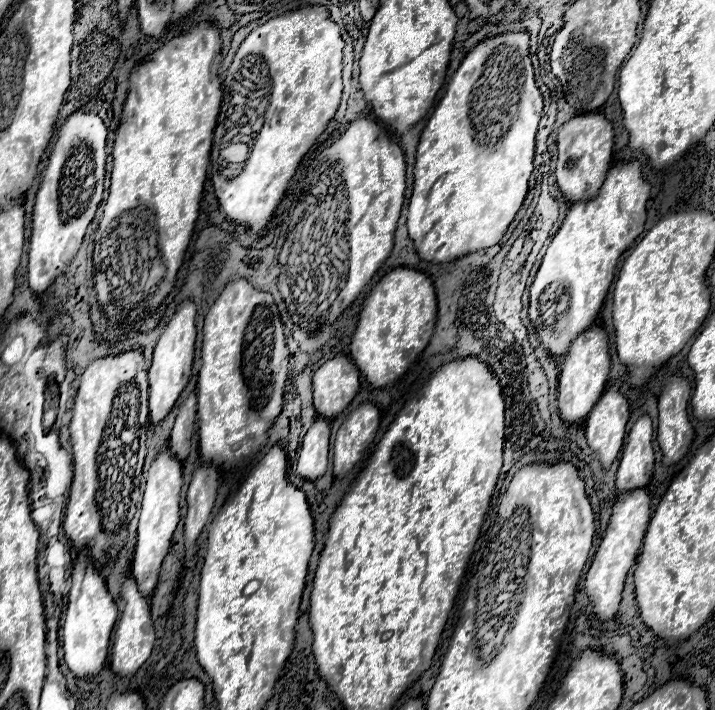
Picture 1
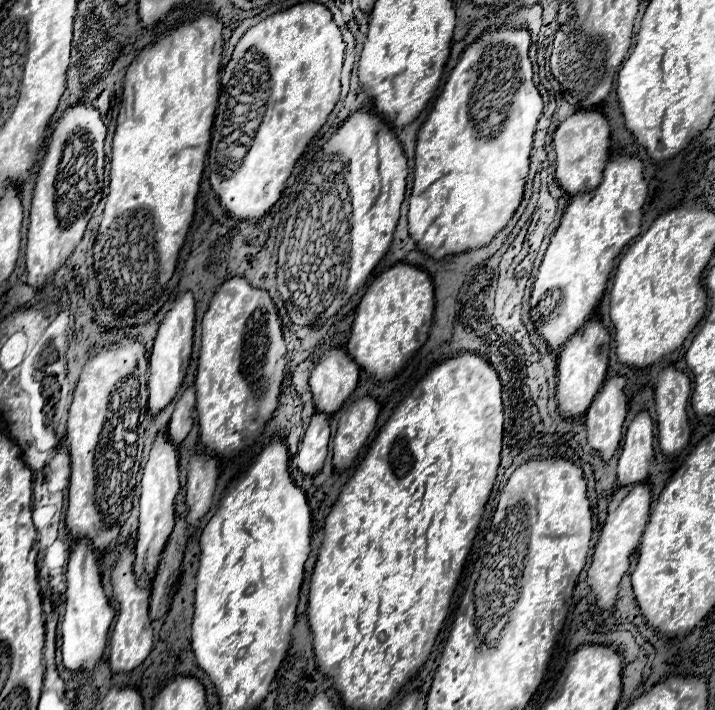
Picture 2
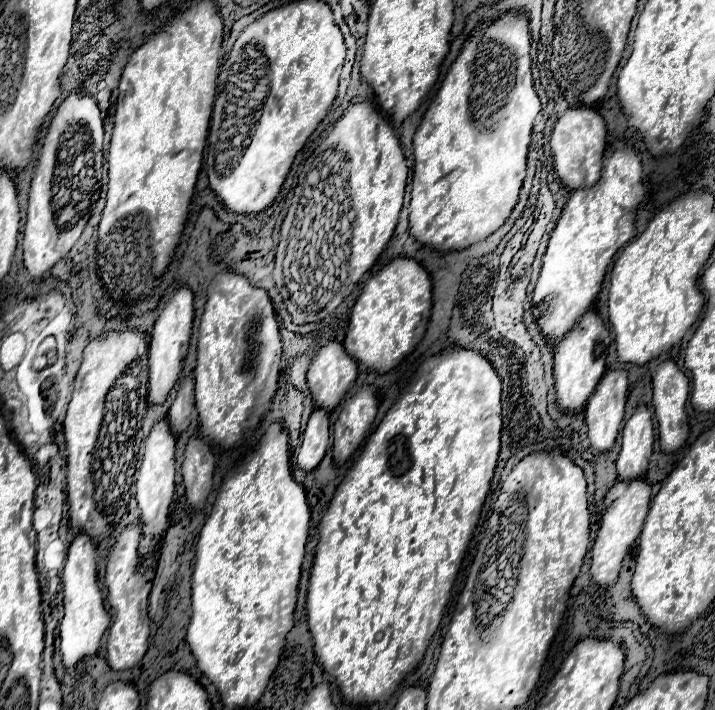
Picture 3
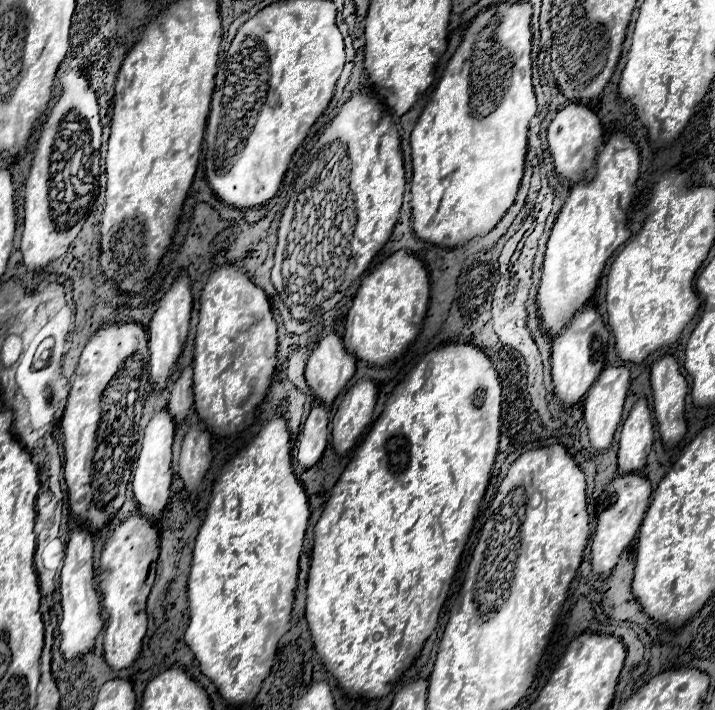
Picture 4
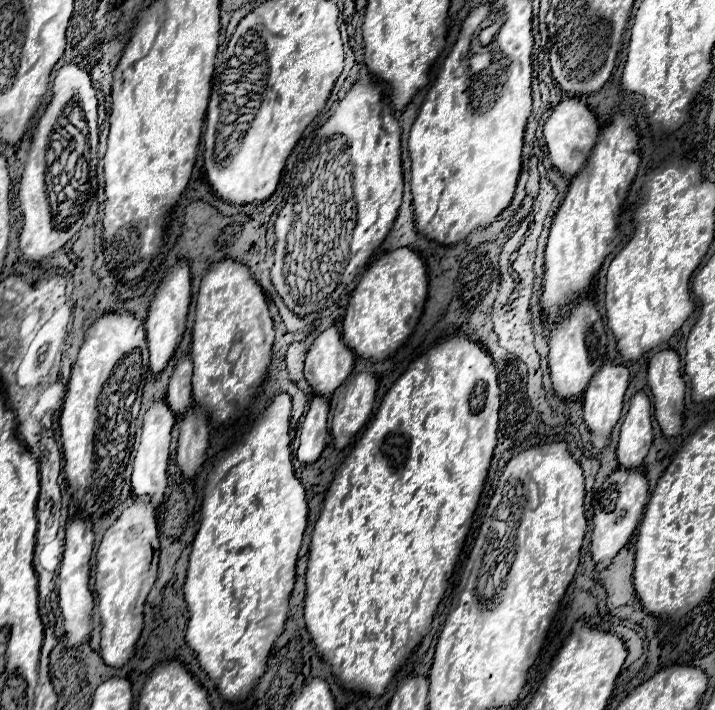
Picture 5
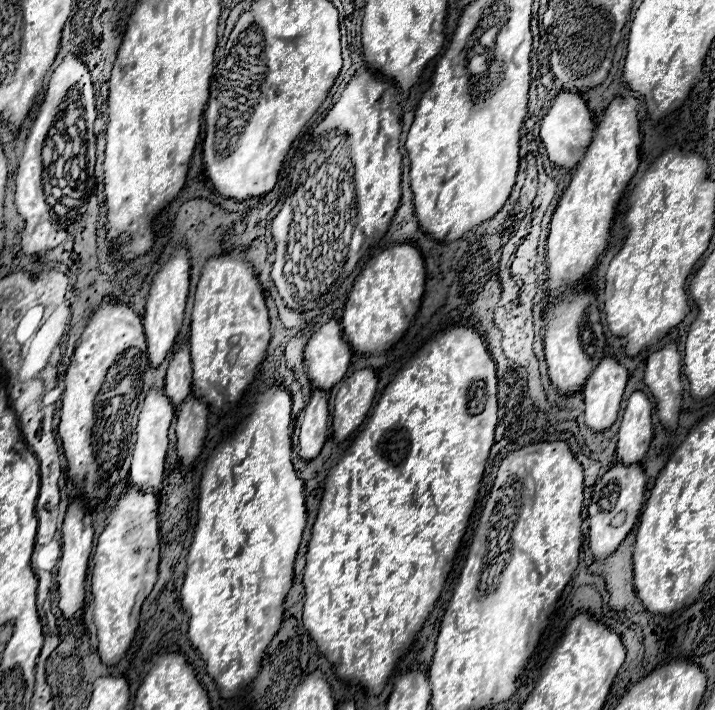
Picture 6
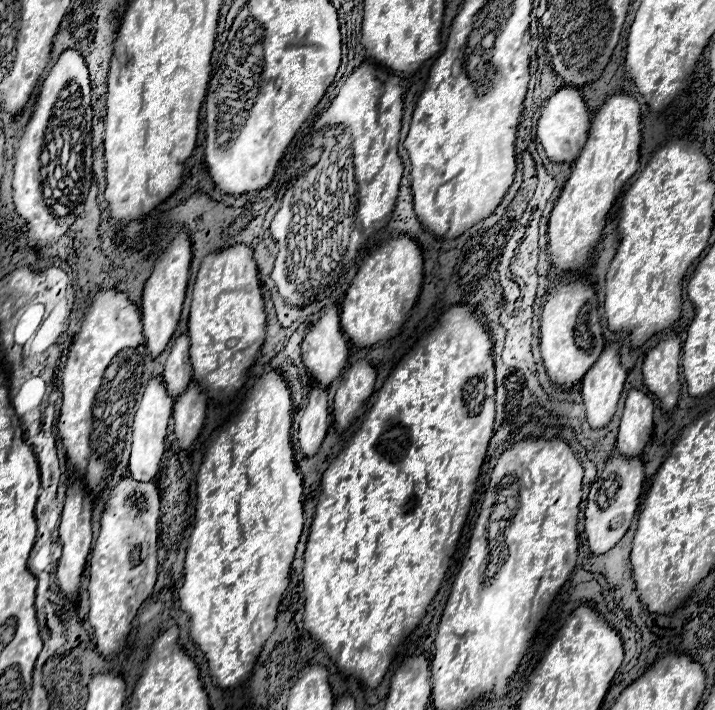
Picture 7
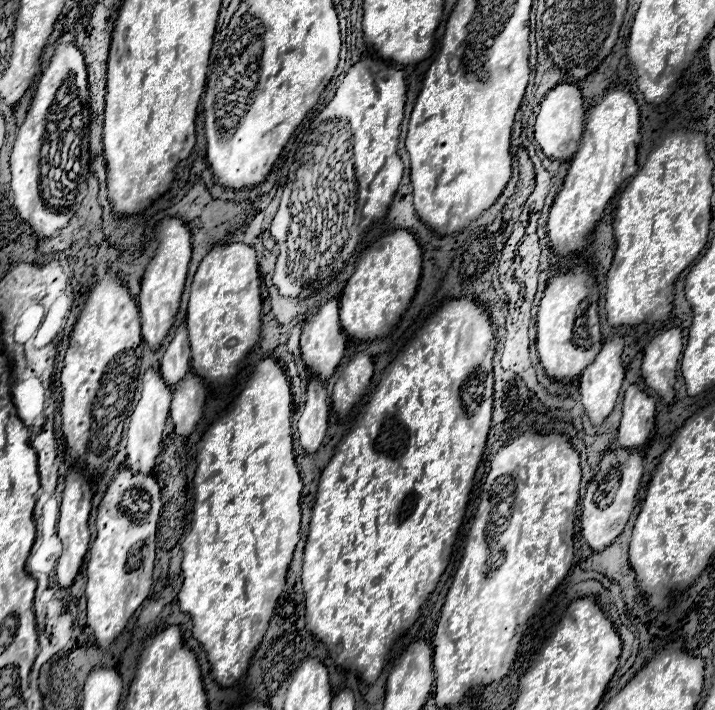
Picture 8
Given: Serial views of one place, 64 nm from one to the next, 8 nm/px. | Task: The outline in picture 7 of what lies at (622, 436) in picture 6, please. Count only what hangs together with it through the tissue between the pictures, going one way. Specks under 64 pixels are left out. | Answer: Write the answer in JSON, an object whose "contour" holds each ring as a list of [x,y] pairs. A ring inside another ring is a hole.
{"contour":[[[630,390],[626,396],[626,404],[624,404],[624,414],[622,414],[620,430],[618,430],[618,440],[616,440],[616,450],[620,454],[626,454],[626,458],[634,458],[634,454],[640,456],[644,446],[648,444],[648,440],[652,436],[652,430],[654,430],[654,402],[652,402],[652,398],[648,398],[640,390]]]}

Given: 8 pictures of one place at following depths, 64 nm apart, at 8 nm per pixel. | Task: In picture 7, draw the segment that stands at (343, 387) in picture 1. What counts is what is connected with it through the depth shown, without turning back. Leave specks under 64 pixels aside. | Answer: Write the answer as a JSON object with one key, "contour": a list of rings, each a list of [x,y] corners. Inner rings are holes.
{"contour":[[[326,306],[320,320],[314,322],[302,340],[302,362],[312,378],[324,388],[342,374],[348,360],[348,342],[340,328],[336,306]]]}

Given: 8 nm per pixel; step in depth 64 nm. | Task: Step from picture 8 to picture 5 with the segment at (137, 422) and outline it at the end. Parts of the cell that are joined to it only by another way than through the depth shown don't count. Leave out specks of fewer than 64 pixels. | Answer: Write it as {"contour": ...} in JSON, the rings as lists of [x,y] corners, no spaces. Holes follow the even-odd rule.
{"contour":[[[166,400],[152,402],[150,408],[144,414],[142,422],[142,436],[140,446],[134,456],[134,470],[132,470],[132,492],[138,496],[150,496],[154,506],[158,508],[164,502],[164,490],[166,490],[166,468],[168,468],[168,452],[170,452],[170,432],[176,422],[176,414],[170,410]]]}

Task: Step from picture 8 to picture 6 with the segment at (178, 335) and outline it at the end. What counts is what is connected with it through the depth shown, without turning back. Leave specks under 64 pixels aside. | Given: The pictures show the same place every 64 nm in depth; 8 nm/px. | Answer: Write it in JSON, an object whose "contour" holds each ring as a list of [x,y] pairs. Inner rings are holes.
{"contour":[[[182,342],[174,352],[168,372],[166,372],[166,386],[164,392],[174,406],[180,406],[182,400],[192,392],[192,364],[190,364],[190,348],[188,342]]]}

